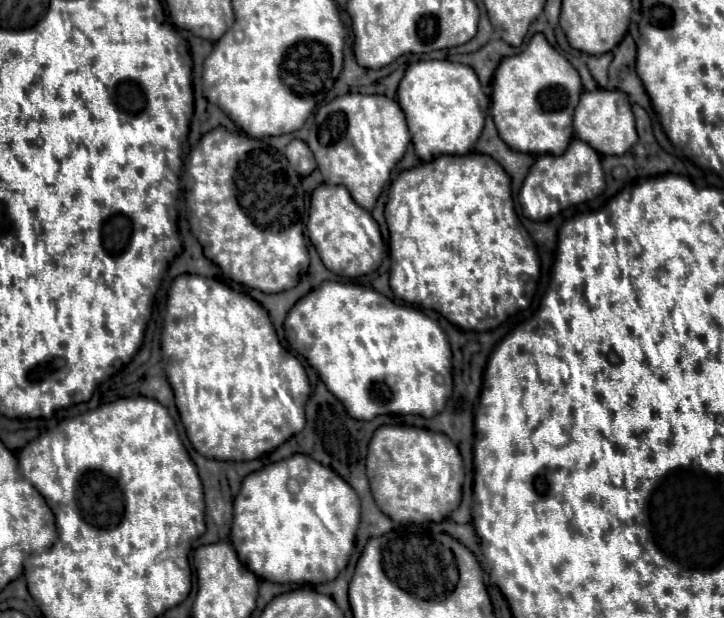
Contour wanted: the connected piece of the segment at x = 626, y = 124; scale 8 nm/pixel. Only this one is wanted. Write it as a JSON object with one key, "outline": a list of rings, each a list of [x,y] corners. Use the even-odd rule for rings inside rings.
{"outline":[[[594,90],[582,92],[580,104],[574,112],[574,136],[596,148],[596,152],[608,156],[624,156],[638,140],[634,114],[628,102],[628,96],[620,90]]]}

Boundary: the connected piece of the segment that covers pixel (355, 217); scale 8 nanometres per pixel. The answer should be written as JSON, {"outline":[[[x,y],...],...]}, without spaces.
{"outline":[[[322,184],[312,192],[310,200],[310,218],[308,218],[308,236],[316,246],[324,266],[340,276],[358,278],[374,272],[382,262],[384,240],[380,234],[378,222],[368,210],[358,206],[348,188]]]}

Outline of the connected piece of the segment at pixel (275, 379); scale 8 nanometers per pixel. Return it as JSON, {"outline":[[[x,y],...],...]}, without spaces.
{"outline":[[[194,274],[174,278],[162,328],[162,354],[168,354],[168,364],[170,356],[176,358],[172,362],[178,362],[176,368],[168,368],[168,382],[174,388],[176,408],[186,434],[202,456],[232,462],[256,460],[276,450],[304,428],[304,404],[310,394],[308,376],[298,358],[284,352],[268,312],[250,296],[240,294],[214,278]]]}

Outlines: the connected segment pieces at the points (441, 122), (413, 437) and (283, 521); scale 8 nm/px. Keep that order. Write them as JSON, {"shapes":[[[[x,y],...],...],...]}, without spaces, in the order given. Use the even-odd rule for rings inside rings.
{"shapes":[[[[420,60],[408,66],[398,86],[396,102],[406,114],[416,156],[428,162],[442,154],[462,156],[474,150],[484,128],[490,98],[484,94],[480,80],[470,66],[448,60]]],[[[380,426],[368,446],[366,474],[378,508],[398,524],[442,522],[460,506],[464,466],[446,434],[414,426]]],[[[294,454],[246,476],[240,496],[244,500],[234,500],[230,540],[240,556],[240,562],[250,572],[256,572],[258,578],[278,584],[326,584],[346,568],[360,524],[360,500],[348,482],[332,468],[322,466],[306,454]]]]}

